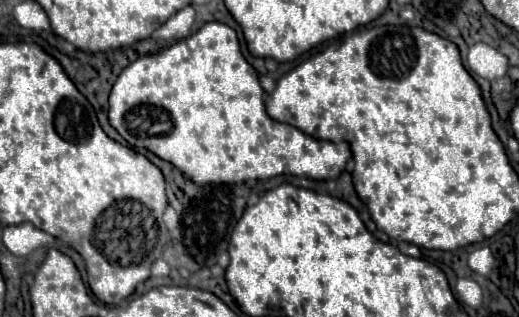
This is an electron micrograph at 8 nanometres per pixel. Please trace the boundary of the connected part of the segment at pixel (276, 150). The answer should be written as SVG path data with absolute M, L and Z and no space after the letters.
M207 22L195 34L131 62L113 84L109 96L109 122L129 142L147 148L177 166L197 184L235 184L245 180L267 180L279 174L333 180L351 158L351 146L343 142L315 140L295 126L269 118L263 102L257 70L243 58L237 32L221 22Z

